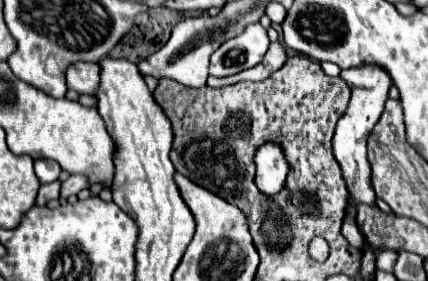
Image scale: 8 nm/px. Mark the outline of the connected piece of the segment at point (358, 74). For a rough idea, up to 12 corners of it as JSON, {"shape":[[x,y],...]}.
{"shape":[[380,66],[346,68],[346,112],[332,148],[348,184],[346,212],[374,206],[366,140],[392,78]]}

